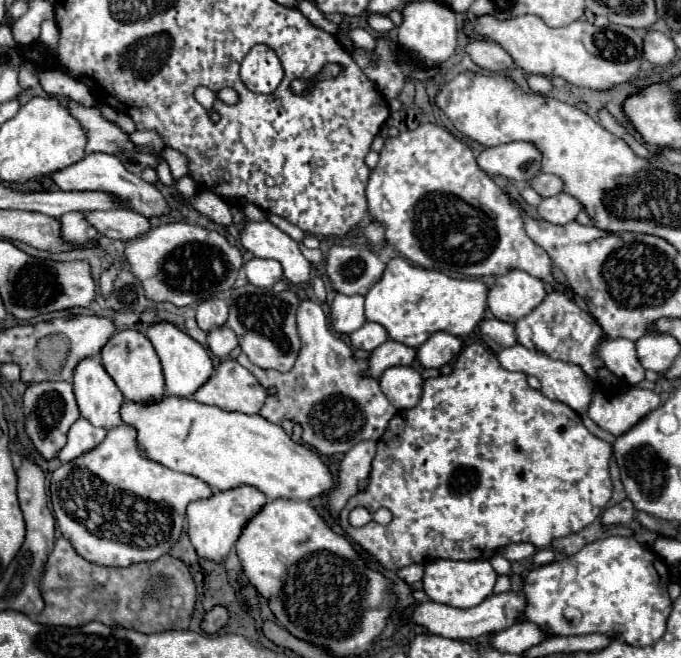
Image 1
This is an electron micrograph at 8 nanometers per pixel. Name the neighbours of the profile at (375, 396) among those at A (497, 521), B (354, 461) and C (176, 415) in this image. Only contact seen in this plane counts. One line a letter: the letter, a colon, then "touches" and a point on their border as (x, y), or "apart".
A: touches (387, 426)
B: touches (358, 443)
C: touches (312, 446)

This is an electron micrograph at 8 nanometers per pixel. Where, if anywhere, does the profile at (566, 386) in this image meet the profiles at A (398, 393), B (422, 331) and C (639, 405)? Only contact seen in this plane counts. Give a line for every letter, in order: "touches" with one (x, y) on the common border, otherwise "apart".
A: apart
B: apart
C: touches (590, 399)

